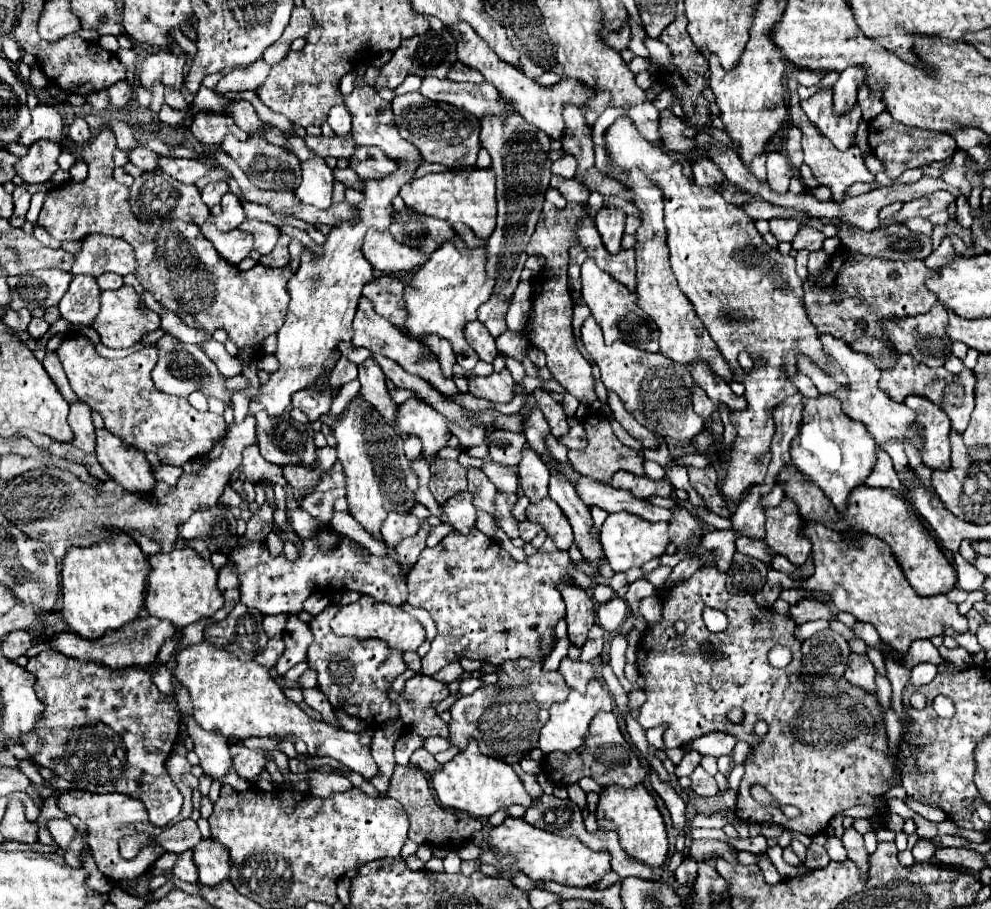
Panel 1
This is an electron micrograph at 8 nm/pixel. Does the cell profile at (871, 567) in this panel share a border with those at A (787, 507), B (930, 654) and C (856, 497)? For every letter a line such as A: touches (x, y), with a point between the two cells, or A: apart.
A: touches (806, 538)
B: touches (912, 643)
C: touches (898, 564)

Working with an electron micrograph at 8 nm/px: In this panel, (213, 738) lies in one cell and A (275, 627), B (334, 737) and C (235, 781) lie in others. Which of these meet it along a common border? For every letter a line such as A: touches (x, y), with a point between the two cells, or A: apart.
A: apart
B: touches (208, 730)
C: touches (224, 773)

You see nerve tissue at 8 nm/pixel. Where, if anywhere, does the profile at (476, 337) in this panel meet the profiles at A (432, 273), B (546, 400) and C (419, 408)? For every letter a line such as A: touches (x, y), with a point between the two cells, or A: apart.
A: touches (468, 342)
B: apart
C: apart

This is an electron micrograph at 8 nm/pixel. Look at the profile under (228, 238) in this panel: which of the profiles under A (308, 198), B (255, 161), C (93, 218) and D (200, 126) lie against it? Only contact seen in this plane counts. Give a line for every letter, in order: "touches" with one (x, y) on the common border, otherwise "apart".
A: apart
B: apart
C: touches (215, 248)
D: apart

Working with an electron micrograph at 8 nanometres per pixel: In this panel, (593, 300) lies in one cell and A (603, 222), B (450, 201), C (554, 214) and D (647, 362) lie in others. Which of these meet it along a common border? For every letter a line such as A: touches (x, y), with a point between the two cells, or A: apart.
A: apart
B: apart
C: touches (610, 275)
D: touches (619, 340)

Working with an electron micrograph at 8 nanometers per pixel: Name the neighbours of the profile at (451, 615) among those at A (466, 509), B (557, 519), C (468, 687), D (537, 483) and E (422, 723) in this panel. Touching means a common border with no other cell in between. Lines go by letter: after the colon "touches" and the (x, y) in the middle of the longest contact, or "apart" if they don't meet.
A: touches (460, 533)
B: touches (556, 546)
C: apart
D: apart
E: touches (425, 674)

